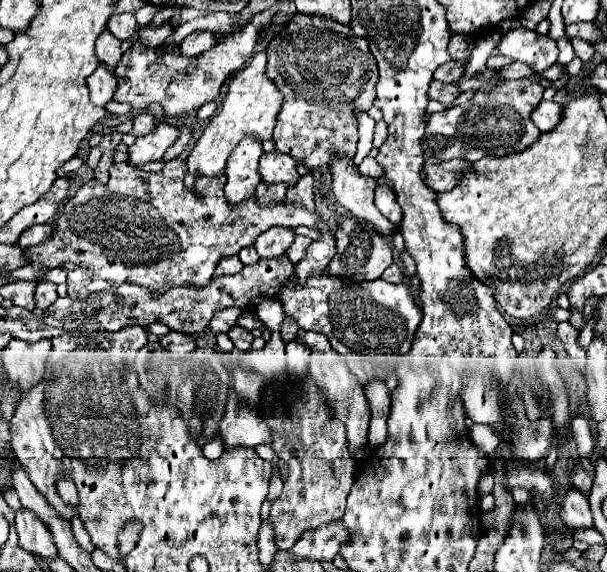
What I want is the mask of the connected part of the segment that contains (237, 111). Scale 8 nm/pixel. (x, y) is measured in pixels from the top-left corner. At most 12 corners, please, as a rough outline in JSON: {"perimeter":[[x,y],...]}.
{"perimeter":[[257,52],[187,158],[185,186],[225,174],[243,136],[271,138],[283,94]]}

